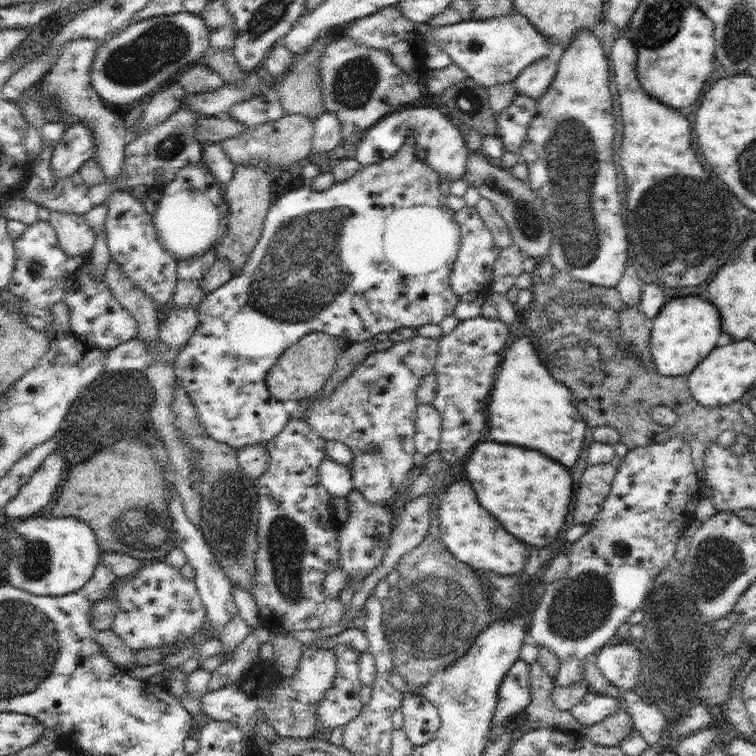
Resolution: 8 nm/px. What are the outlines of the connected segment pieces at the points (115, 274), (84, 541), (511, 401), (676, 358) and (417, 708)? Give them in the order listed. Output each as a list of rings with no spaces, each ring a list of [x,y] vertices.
[[[110,259],[106,268],[105,283],[122,307],[136,319],[138,339],[146,343],[160,339],[154,299],[142,291],[114,259]]]
[[[30,518],[21,521],[4,540],[9,556],[8,583],[38,596],[64,596],[80,590],[101,560],[92,528],[78,518]]]
[[[530,335],[513,341],[503,354],[496,382],[492,388],[492,402],[488,404],[490,438],[504,444],[528,446],[554,458],[564,466],[574,466],[582,452],[582,442],[588,426],[576,409],[572,392],[552,378],[549,368],[540,361]]]
[[[696,296],[672,298],[670,302],[666,300],[658,316],[653,318],[649,336],[649,347],[657,371],[663,376],[688,376],[702,359],[714,350],[720,334],[722,334],[720,314],[716,306],[710,304],[708,300]]]
[[[406,694],[400,710],[403,729],[413,745],[423,745],[434,738],[440,726],[438,709],[422,694]]]

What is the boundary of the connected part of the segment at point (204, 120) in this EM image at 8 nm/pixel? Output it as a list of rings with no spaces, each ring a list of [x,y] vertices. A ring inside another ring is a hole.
[[[227,115],[220,117],[202,116],[196,123],[198,123],[196,139],[202,145],[206,145],[207,142],[220,143],[224,139],[240,136],[248,129],[242,126],[242,123]]]

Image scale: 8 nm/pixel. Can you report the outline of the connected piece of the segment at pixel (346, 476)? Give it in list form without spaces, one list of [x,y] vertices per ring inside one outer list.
[[[326,456],[318,467],[320,482],[332,498],[345,498],[353,489],[351,469]]]

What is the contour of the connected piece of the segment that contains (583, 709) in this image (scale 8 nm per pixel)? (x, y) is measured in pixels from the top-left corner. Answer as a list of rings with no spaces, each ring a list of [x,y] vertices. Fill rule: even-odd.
[[[590,690],[574,706],[573,713],[582,726],[592,726],[592,724],[602,722],[608,716],[614,716],[616,712],[621,710],[618,703],[614,697]]]

